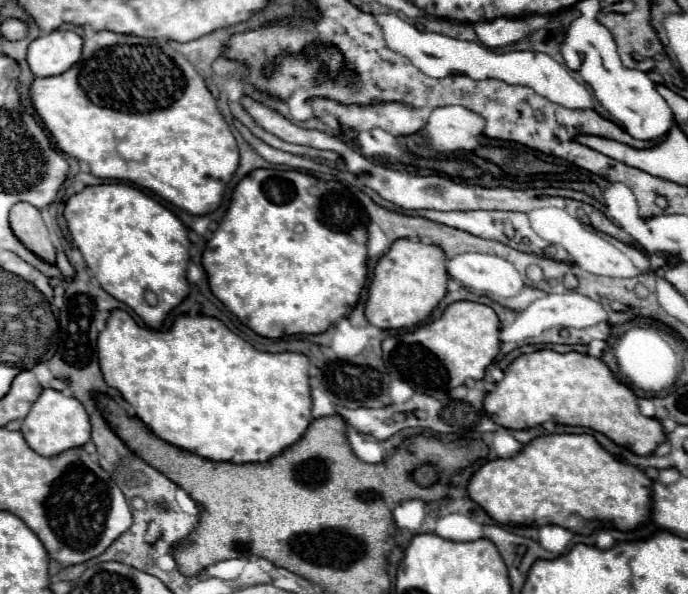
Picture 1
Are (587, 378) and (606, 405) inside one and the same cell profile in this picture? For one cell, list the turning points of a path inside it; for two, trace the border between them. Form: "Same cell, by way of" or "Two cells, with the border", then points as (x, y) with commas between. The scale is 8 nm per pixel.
Same cell, by way of (609, 402)

